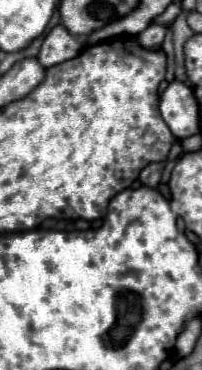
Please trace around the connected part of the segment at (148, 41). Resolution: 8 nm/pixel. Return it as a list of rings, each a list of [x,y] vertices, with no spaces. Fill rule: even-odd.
[[[150,24],[144,32],[140,32],[136,38],[144,48],[160,48],[166,34],[166,26],[162,24]]]

